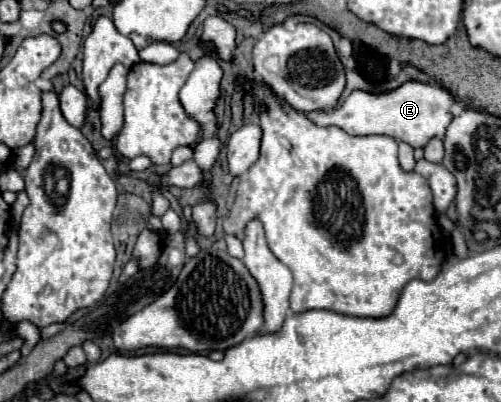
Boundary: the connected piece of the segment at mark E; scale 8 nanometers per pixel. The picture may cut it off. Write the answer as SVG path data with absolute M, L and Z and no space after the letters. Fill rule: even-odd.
M407 82L401 88L387 94L369 94L369 92L357 90L357 92L351 92L349 98L339 108L303 112L303 116L307 116L317 126L337 126L347 134L357 134L357 136L387 134L395 140L411 144L413 148L423 148L433 136L443 138L453 118L449 114L451 104L453 104L453 96L443 86L435 82L429 82L429 84Z

